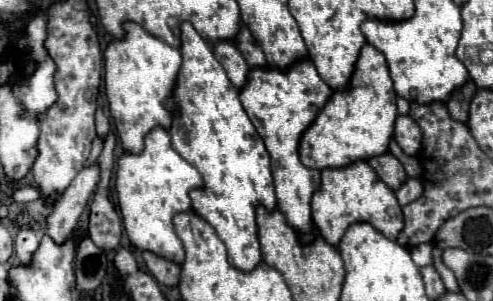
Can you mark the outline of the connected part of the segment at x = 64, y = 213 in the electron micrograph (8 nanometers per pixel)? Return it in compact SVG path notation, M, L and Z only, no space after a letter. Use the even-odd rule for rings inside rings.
M100 165L84 167L72 181L72 185L64 191L60 201L54 205L52 215L48 217L46 233L54 237L54 241L66 241L66 237L76 229L82 211L88 205L88 199L96 191L100 181Z

